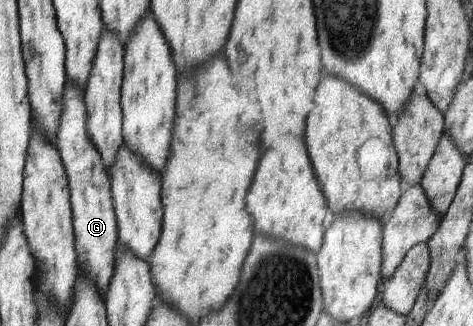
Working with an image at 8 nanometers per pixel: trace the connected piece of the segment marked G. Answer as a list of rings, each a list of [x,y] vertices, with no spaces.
[[[67,80],[64,95],[62,95],[62,117],[60,117],[60,131],[58,131],[57,147],[62,155],[68,173],[71,201],[73,209],[73,223],[77,238],[78,262],[90,279],[96,281],[98,293],[106,298],[110,289],[110,281],[116,269],[116,249],[118,249],[119,228],[117,214],[111,188],[111,174],[104,165],[100,149],[88,137],[88,109],[86,108],[86,93],[84,87],[74,85]]]

